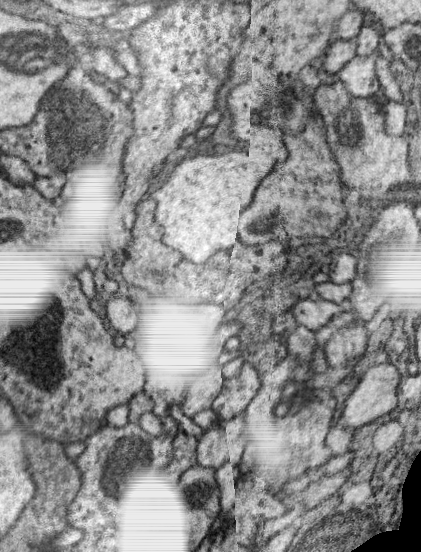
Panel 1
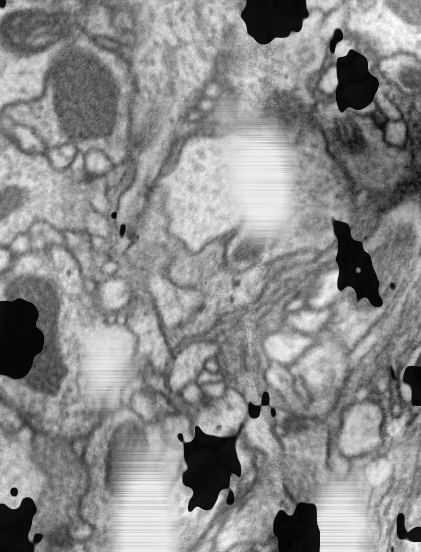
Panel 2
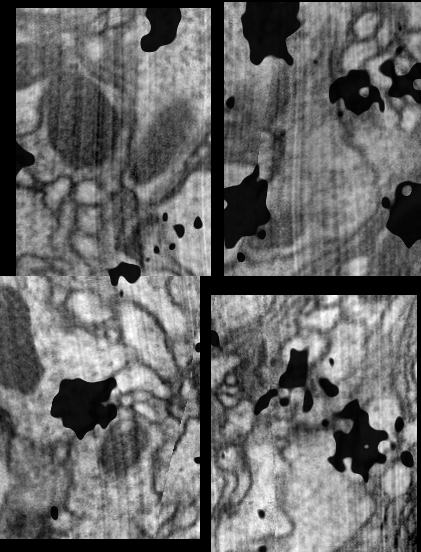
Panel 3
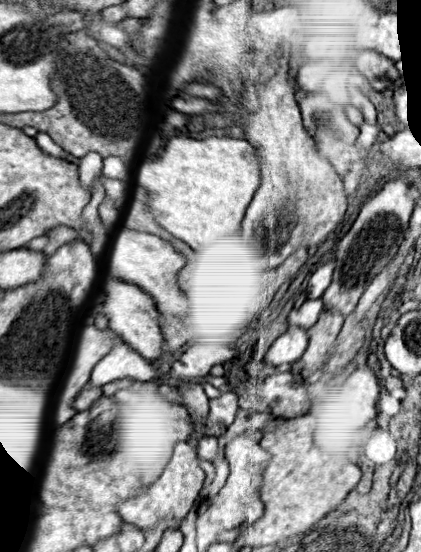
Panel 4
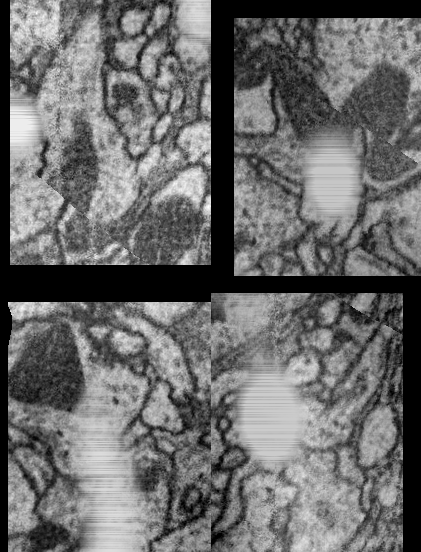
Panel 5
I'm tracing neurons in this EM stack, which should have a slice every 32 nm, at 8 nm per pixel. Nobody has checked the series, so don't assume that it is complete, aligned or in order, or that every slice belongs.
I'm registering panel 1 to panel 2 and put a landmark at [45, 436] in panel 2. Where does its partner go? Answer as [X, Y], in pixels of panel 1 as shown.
[35, 440]

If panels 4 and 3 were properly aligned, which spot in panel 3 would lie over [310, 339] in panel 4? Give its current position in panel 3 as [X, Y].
[329, 344]

